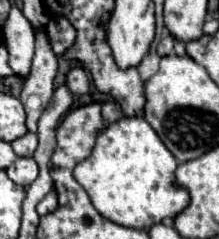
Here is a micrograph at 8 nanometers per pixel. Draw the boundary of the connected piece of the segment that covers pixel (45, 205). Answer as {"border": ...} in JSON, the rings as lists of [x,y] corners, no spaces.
{"border":[[[50,191],[50,193],[48,193],[48,195],[38,203],[36,211],[38,211],[38,215],[48,215],[50,211],[56,209],[56,205],[58,205],[58,197],[56,197],[54,191]]]}

